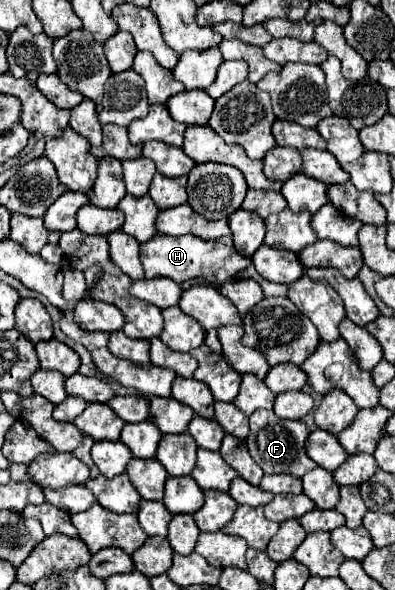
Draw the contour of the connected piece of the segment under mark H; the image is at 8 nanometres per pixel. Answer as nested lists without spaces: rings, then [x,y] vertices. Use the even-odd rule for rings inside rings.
[[[157,234],[155,238],[141,244],[141,264],[145,268],[145,278],[155,276],[167,276],[175,280],[177,284],[185,280],[197,280],[203,278],[209,284],[223,284],[243,272],[251,266],[251,258],[239,256],[239,252],[233,246],[231,236],[221,236],[215,240],[201,240],[197,236],[185,234],[185,236],[165,236]]]

